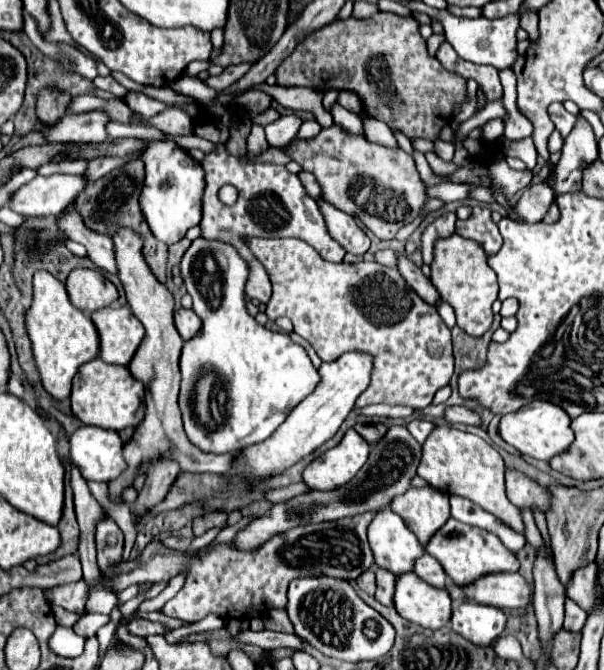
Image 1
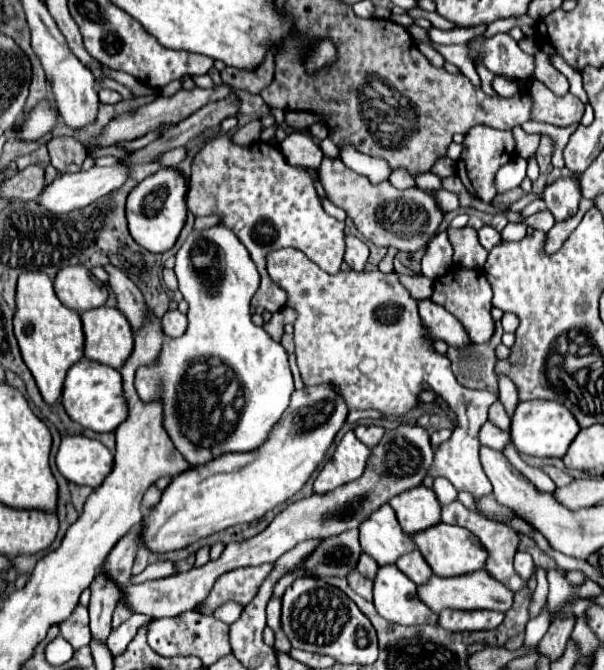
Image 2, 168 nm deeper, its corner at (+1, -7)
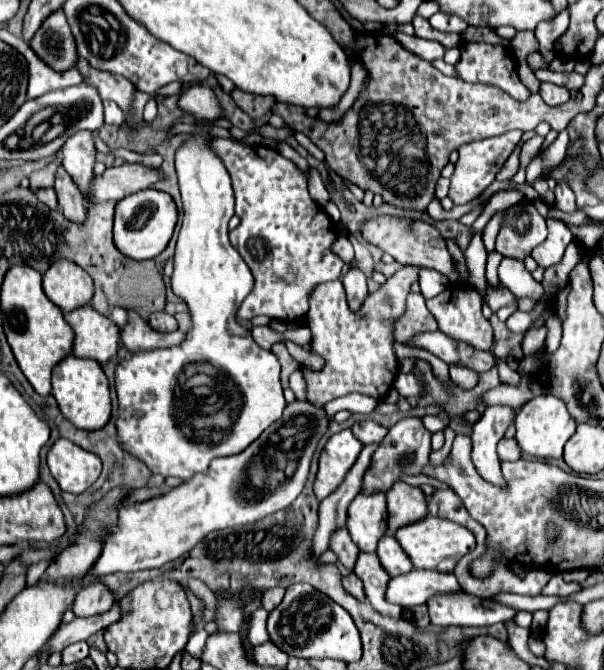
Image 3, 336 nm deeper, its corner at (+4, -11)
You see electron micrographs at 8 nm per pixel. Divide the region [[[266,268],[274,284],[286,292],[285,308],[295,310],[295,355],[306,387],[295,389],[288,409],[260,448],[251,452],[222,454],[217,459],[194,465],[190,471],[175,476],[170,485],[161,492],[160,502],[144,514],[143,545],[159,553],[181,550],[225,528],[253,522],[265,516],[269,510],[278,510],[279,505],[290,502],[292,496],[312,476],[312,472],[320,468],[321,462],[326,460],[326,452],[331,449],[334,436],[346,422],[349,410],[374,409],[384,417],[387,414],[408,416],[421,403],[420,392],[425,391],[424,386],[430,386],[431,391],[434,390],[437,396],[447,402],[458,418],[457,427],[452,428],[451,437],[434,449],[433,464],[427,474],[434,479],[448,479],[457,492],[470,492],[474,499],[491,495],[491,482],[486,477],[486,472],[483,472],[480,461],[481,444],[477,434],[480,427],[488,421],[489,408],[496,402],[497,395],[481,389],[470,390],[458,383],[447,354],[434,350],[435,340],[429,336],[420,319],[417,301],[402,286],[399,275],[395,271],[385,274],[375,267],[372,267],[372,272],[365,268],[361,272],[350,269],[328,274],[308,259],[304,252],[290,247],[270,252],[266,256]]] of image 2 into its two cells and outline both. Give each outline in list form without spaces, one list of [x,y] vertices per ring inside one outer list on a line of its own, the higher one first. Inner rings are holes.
[[[282,248],[279,250],[273,250],[269,255],[266,256],[266,268],[268,271],[268,275],[274,284],[277,284],[279,288],[282,288],[284,292],[286,292],[287,302],[285,308],[292,308],[296,313],[296,321],[293,324],[293,335],[294,335],[294,346],[295,355],[298,361],[298,368],[301,373],[301,378],[303,378],[304,385],[306,387],[314,387],[317,384],[323,383],[333,383],[335,387],[335,391],[338,391],[339,395],[343,396],[343,399],[346,400],[346,405],[349,410],[363,410],[368,411],[371,409],[377,410],[381,412],[384,417],[387,417],[387,414],[392,414],[392,416],[407,416],[410,414],[410,411],[413,408],[418,407],[420,402],[420,392],[424,392],[424,386],[430,386],[430,390],[434,390],[437,396],[440,396],[445,402],[448,403],[448,406],[453,410],[454,414],[456,414],[456,418],[458,418],[457,427],[452,428],[451,437],[440,444],[436,449],[434,449],[434,457],[433,464],[429,468],[428,475],[432,478],[436,479],[438,477],[446,478],[449,482],[452,483],[452,486],[456,488],[457,492],[470,492],[474,499],[482,498],[486,495],[492,494],[491,482],[486,477],[486,472],[483,472],[482,461],[480,461],[480,450],[481,444],[478,439],[478,431],[480,431],[480,427],[482,427],[486,421],[488,421],[488,412],[490,406],[494,404],[497,400],[497,395],[494,395],[491,392],[487,392],[486,390],[470,390],[458,383],[453,372],[452,372],[452,363],[448,359],[447,354],[437,352],[434,350],[434,342],[435,340],[429,336],[429,332],[424,326],[424,323],[420,319],[419,306],[417,301],[411,296],[411,293],[406,290],[405,286],[402,286],[401,281],[399,281],[399,275],[393,271],[392,273],[385,274],[381,272],[375,267],[372,267],[372,272],[369,272],[370,269],[365,268],[365,270],[361,270],[361,272],[348,270],[348,271],[338,271],[337,274],[328,274],[321,270],[320,267],[316,265],[316,263],[312,262],[312,260],[308,259],[305,256],[304,252],[299,251],[295,248]]]
[[[333,383],[317,384],[314,387],[295,389],[288,409],[282,414],[281,420],[275,424],[270,437],[257,450],[241,453],[226,453],[217,459],[194,465],[190,471],[175,476],[170,485],[161,492],[162,498],[151,510],[144,514],[142,543],[151,551],[167,553],[181,550],[200,539],[207,538],[230,526],[253,522],[266,515],[269,510],[278,510],[279,505],[290,502],[292,496],[302,489],[312,472],[322,461],[326,460],[326,452],[331,449],[334,436],[346,422],[349,409],[346,400]]]

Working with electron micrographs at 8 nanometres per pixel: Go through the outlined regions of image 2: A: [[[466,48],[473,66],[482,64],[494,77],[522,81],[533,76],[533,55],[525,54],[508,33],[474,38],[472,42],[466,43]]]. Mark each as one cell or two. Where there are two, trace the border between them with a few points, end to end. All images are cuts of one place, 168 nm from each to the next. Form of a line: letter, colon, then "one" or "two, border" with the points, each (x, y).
A: one

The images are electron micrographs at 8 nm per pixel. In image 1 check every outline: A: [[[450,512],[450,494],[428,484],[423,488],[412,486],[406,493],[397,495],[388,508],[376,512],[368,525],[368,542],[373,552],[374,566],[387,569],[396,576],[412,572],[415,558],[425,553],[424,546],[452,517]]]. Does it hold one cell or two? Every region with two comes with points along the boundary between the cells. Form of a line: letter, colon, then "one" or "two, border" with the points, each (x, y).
A: two, border (389, 506), (405, 525), (424, 545)

